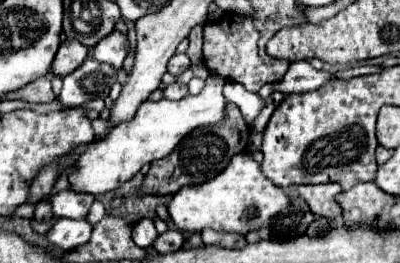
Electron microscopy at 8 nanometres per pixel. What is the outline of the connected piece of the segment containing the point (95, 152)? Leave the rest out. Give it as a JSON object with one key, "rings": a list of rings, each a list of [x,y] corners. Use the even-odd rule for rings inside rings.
{"rings":[[[210,74],[206,78],[206,86],[198,96],[188,94],[186,98],[172,102],[172,100],[158,100],[158,102],[142,102],[136,116],[130,122],[118,124],[114,130],[110,130],[104,138],[94,140],[92,144],[86,144],[80,152],[74,170],[68,174],[70,190],[84,192],[84,194],[106,194],[112,190],[118,190],[124,182],[132,180],[144,164],[150,164],[158,158],[168,156],[178,142],[194,128],[208,126],[224,120],[224,108],[226,98],[222,94],[224,78],[218,78],[216,74]]]}

